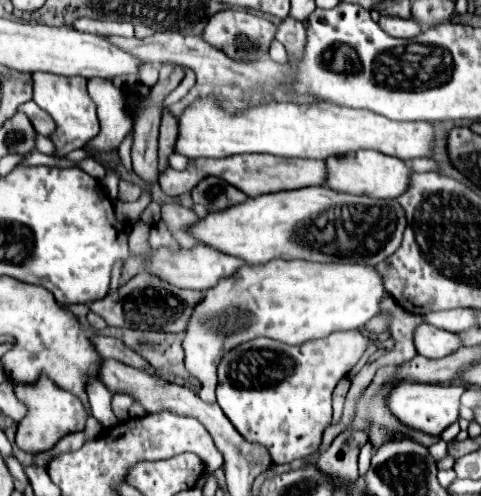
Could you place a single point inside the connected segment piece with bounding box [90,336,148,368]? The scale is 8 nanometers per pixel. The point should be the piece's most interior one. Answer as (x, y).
(107, 347)

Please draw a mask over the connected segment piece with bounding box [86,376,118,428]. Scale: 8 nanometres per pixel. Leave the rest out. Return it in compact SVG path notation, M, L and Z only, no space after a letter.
M86 376L86 394L88 394L92 416L104 428L112 428L112 424L116 424L118 420L116 420L112 406L110 406L110 400L112 400L110 390L104 388L104 384L100 384L100 380L96 380L94 376Z

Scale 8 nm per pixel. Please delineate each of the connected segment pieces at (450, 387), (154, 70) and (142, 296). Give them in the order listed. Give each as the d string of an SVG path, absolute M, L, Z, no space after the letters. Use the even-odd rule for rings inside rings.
M402 382L388 396L388 406L398 420L412 428L420 428L428 434L440 434L444 428L458 420L460 396L464 394L462 384L422 384L422 382Z
M144 64L144 66L140 68L140 80L142 80L144 84L148 84L150 88L154 88L154 84L158 82L158 66L154 66L154 64Z
M138 272L118 292L110 292L102 300L90 304L90 310L106 320L108 326L132 328L132 330L154 330L154 332L186 332L188 322L194 314L196 304L204 300L204 292L186 290L164 282L150 272ZM172 294L172 296L170 296Z

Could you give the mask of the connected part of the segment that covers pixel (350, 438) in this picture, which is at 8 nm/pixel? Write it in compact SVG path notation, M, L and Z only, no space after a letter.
M348 428L340 432L328 452L320 456L320 468L336 472L336 476L344 476L344 480L354 480L358 474L358 452L366 442L366 428Z

